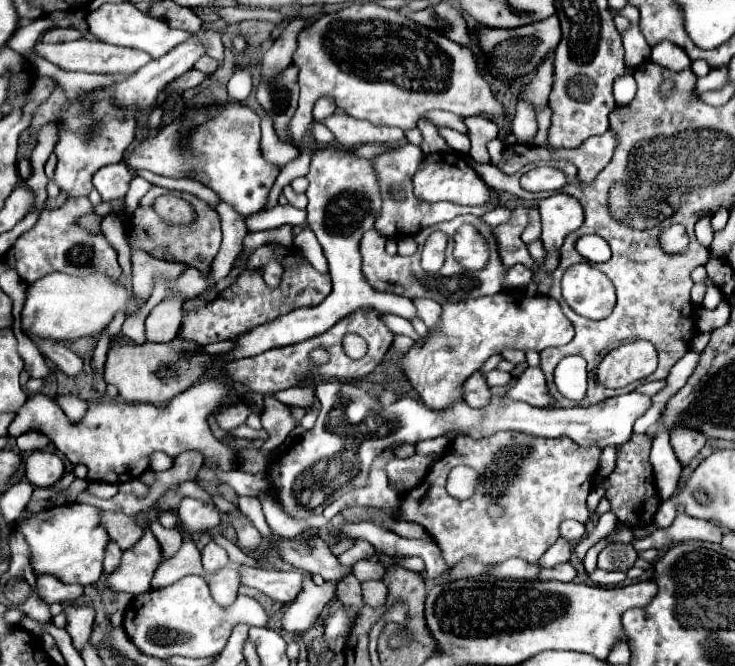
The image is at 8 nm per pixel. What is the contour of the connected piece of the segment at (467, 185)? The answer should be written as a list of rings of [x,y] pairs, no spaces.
[[[430,154],[422,160],[416,176],[414,176],[414,194],[420,200],[428,202],[454,202],[454,204],[466,204],[466,206],[482,206],[490,200],[490,188],[480,180],[480,176],[456,154]]]

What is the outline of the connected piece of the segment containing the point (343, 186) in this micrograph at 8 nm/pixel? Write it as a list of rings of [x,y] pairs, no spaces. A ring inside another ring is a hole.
[[[334,146],[318,148],[312,154],[310,170],[306,174],[310,186],[306,190],[308,196],[308,224],[312,232],[316,234],[324,256],[330,264],[330,276],[336,276],[334,288],[330,296],[314,306],[314,308],[298,308],[286,316],[276,318],[270,324],[264,324],[260,328],[254,328],[242,336],[236,338],[236,348],[230,350],[224,358],[236,360],[246,356],[262,354],[270,348],[290,346],[296,342],[302,342],[306,338],[314,338],[324,334],[328,328],[332,328],[338,320],[344,316],[362,310],[362,308],[374,308],[378,312],[390,312],[396,316],[402,316],[406,320],[416,316],[416,308],[410,298],[390,294],[390,292],[378,292],[374,290],[364,274],[362,274],[362,256],[360,256],[360,240],[364,232],[374,228],[376,216],[380,216],[382,208],[382,196],[378,186],[378,176],[372,168],[372,160],[358,158],[346,150],[338,150]]]

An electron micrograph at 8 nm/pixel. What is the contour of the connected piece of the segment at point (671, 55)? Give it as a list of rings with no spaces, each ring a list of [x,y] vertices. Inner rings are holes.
[[[660,42],[652,48],[652,56],[650,56],[656,64],[668,68],[668,70],[674,70],[674,72],[680,72],[684,68],[690,68],[692,60],[686,56],[684,50],[680,50],[676,44],[672,42]]]

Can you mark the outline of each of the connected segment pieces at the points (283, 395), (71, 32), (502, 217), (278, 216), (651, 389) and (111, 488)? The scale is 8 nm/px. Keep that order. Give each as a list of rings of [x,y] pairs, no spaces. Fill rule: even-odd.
[[[294,386],[294,388],[288,388],[288,390],[276,392],[274,398],[284,402],[286,406],[310,408],[314,404],[314,388],[312,386]]]
[[[50,28],[42,34],[40,40],[58,44],[58,42],[70,42],[70,40],[78,40],[78,38],[82,38],[82,34],[76,28]]]
[[[498,206],[496,210],[488,212],[488,214],[482,216],[482,218],[484,218],[484,222],[488,222],[490,226],[500,226],[500,224],[510,222],[510,216],[512,216],[512,210],[510,210],[510,208],[502,208],[502,206]]]
[[[274,206],[268,210],[262,210],[246,220],[246,226],[250,232],[260,232],[260,230],[270,230],[278,228],[282,224],[298,224],[306,226],[306,212],[298,210],[294,206]]]
[[[662,380],[662,382],[644,382],[644,384],[636,386],[636,390],[634,390],[634,392],[644,394],[644,396],[654,396],[660,388],[664,388],[664,380]]]
[[[91,481],[87,490],[96,498],[112,498],[118,492],[118,483],[107,483],[103,481]]]

